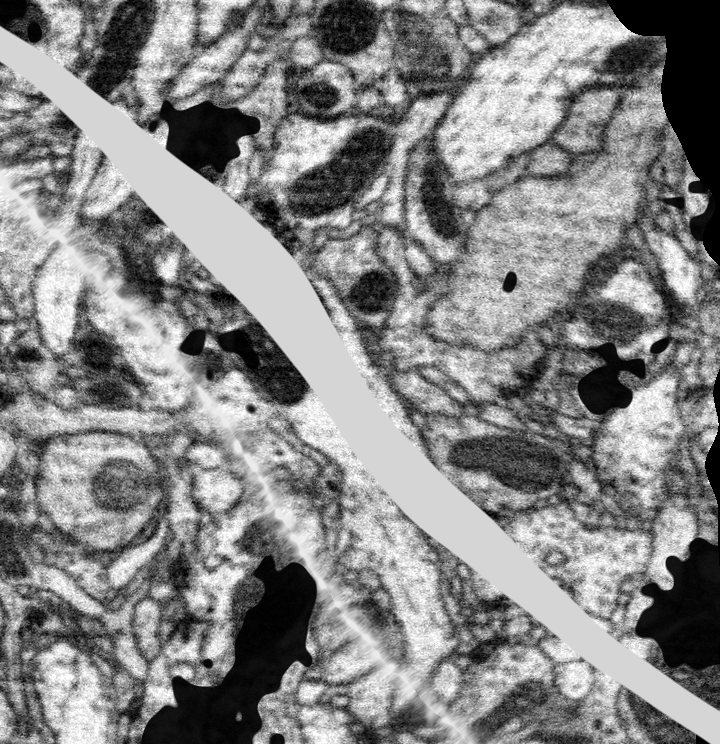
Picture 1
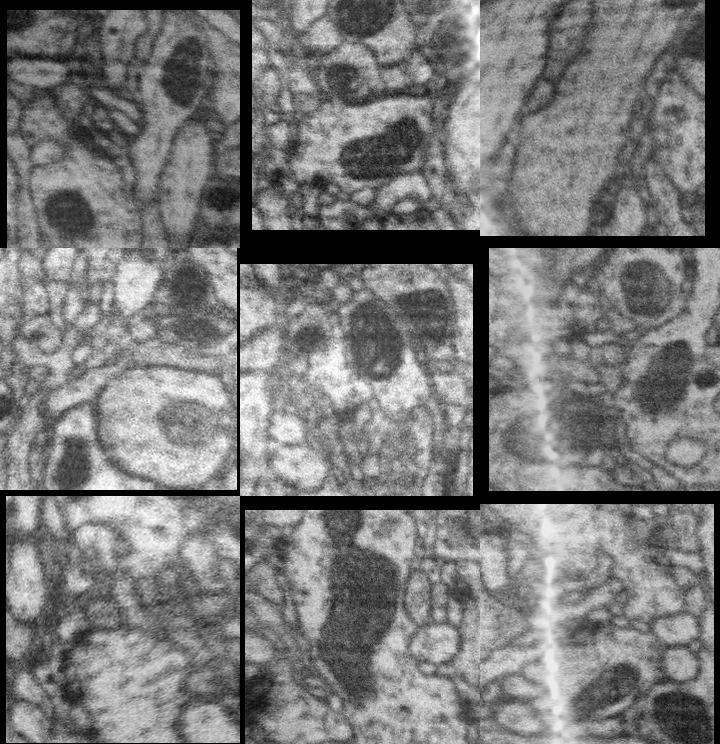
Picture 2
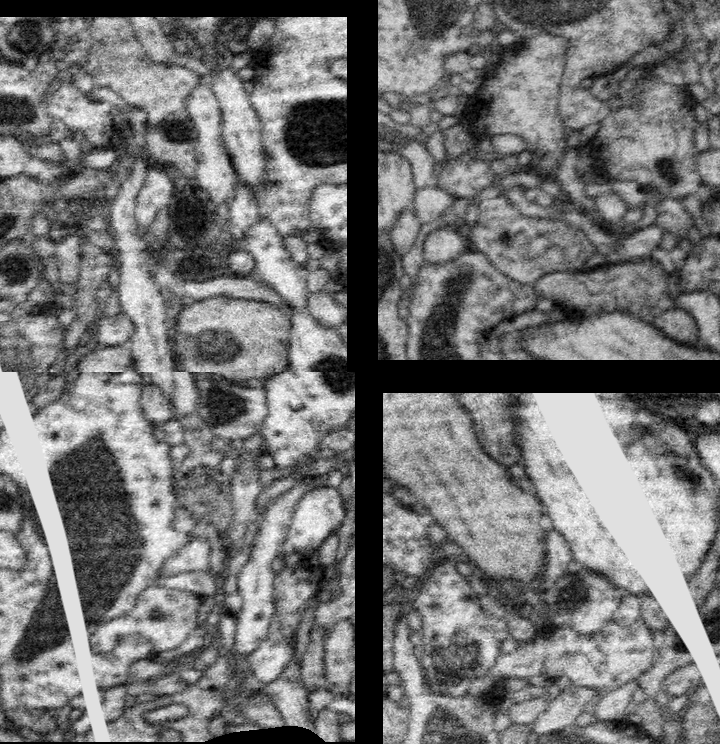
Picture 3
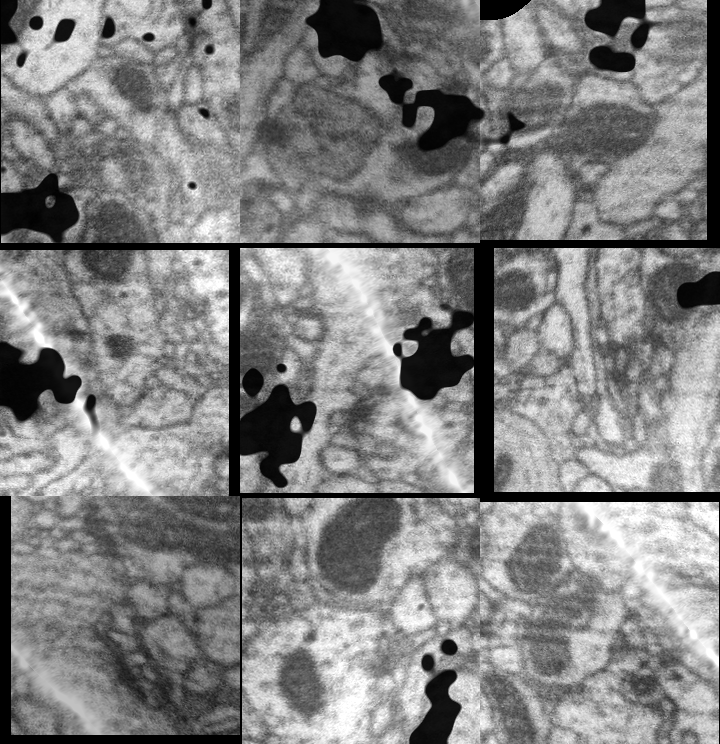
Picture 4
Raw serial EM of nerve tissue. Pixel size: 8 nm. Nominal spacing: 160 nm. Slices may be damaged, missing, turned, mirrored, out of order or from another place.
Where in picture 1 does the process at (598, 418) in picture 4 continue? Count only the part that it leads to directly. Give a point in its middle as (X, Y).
(82, 708)

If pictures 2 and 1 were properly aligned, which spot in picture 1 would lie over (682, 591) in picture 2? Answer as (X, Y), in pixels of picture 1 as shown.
(619, 603)

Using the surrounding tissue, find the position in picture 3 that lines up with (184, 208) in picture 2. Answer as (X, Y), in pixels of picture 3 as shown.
(201, 131)

